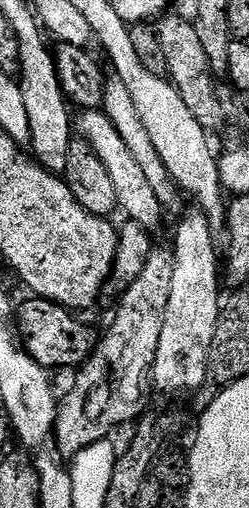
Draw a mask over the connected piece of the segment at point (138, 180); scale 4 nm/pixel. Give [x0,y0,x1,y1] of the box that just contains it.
[75,111,165,232]

